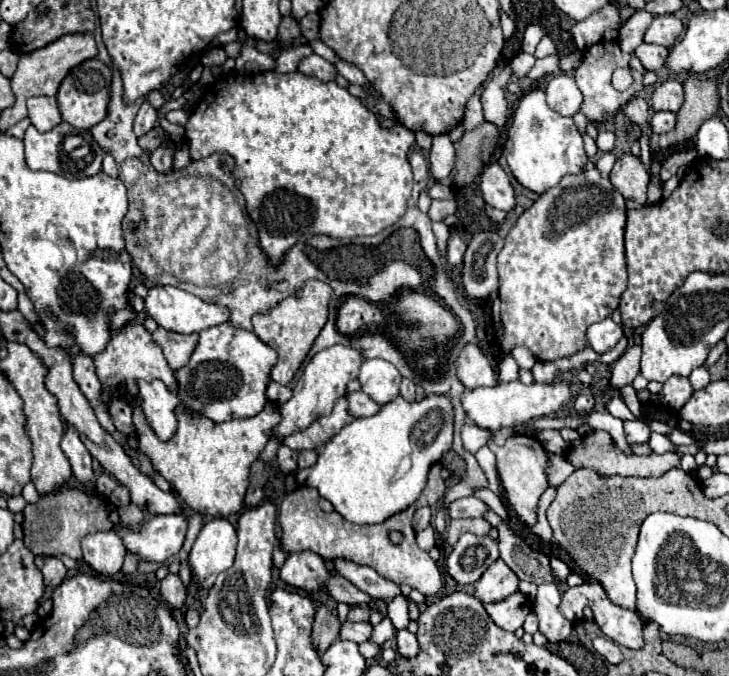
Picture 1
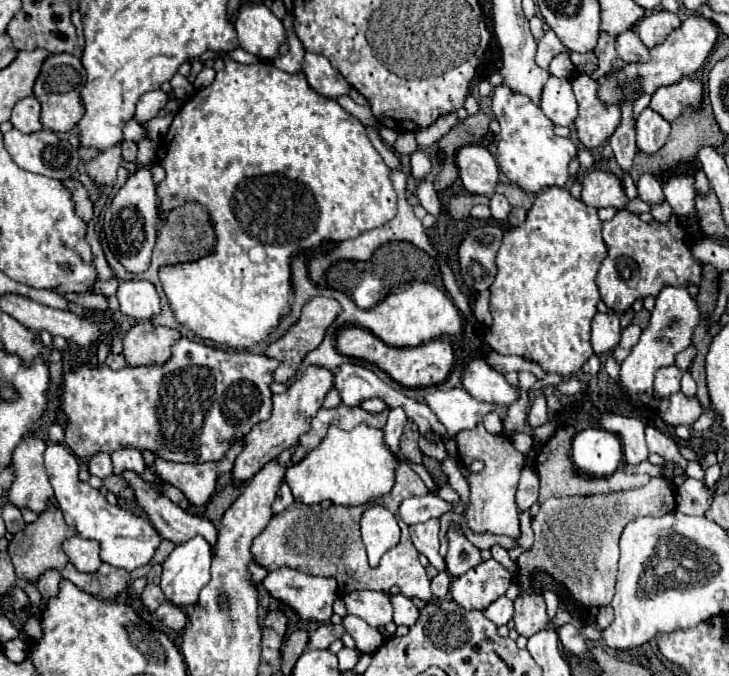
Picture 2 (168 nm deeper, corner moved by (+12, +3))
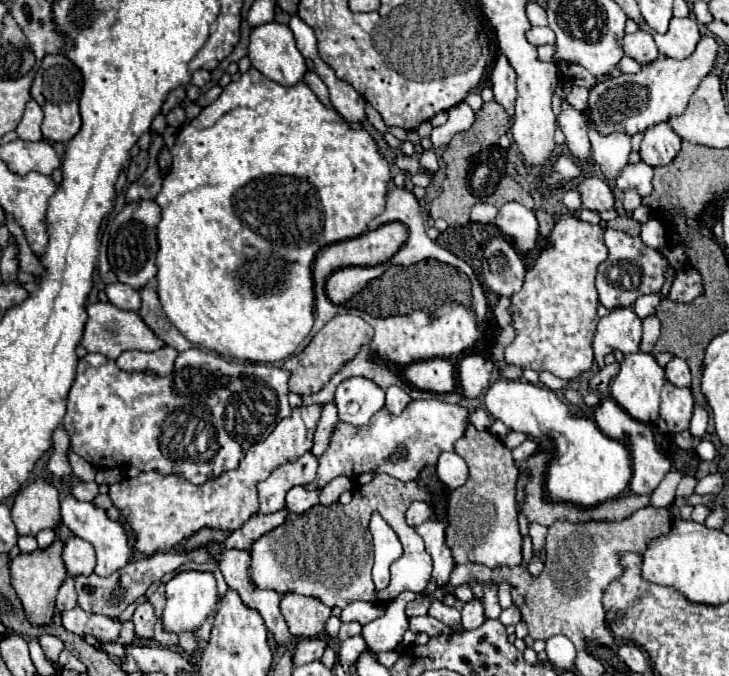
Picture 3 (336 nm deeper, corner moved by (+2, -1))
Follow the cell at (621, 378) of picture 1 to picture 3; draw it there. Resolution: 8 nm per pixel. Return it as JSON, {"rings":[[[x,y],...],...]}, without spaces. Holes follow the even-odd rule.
{"rings":[[[650,315],[650,317],[644,319],[644,335],[642,335],[640,351],[642,353],[652,353],[658,337],[660,337],[660,321],[658,321],[656,315]]]}

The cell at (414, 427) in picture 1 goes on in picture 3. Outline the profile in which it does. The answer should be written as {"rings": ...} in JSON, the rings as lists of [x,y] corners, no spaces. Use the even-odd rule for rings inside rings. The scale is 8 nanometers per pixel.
{"rings":[[[292,487],[286,495],[286,507],[284,509],[292,515],[300,515],[318,503],[318,495],[320,495],[318,489],[306,491],[304,487]]]}

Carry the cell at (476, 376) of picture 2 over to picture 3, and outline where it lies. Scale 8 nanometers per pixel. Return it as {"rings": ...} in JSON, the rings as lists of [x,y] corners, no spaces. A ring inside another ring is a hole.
{"rings":[[[498,379],[486,391],[486,409],[492,413],[492,417],[504,421],[512,431],[526,433],[530,439],[548,437],[552,441],[554,461],[548,463],[544,483],[550,501],[594,507],[610,499],[618,499],[628,489],[632,477],[628,445],[604,435],[588,417],[576,417],[554,391],[522,379]]]}

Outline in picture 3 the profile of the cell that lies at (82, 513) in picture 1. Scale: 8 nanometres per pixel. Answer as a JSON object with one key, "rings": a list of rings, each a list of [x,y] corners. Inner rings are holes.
{"rings":[[[56,539],[48,549],[34,551],[32,555],[18,555],[10,563],[10,575],[12,575],[12,587],[18,595],[18,599],[22,601],[26,617],[30,619],[30,623],[34,623],[36,627],[50,625],[52,615],[56,611],[54,601],[56,601],[58,587],[68,577],[64,561],[62,561],[62,541]]]}

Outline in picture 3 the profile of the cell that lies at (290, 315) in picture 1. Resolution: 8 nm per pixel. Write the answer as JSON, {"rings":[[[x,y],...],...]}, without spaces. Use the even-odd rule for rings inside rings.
{"rings":[[[336,315],[330,323],[326,323],[316,337],[310,341],[310,345],[284,361],[284,369],[288,369],[292,373],[290,377],[290,391],[298,393],[298,395],[310,395],[310,393],[318,393],[332,375],[336,375],[340,371],[340,367],[344,367],[350,359],[354,359],[354,355],[358,355],[358,351],[362,349],[362,345],[370,343],[374,337],[374,329],[356,315]]]}

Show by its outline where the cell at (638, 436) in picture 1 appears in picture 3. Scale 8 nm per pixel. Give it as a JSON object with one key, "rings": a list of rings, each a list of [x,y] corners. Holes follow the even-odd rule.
{"rings":[[[604,399],[594,413],[594,419],[598,423],[598,427],[610,435],[612,439],[626,439],[626,443],[630,443],[630,457],[632,457],[632,467],[634,467],[634,475],[630,481],[630,491],[636,495],[644,495],[644,493],[652,493],[660,481],[664,479],[664,475],[670,471],[670,461],[658,451],[656,443],[654,443],[654,433],[652,427],[646,423],[640,423],[636,419],[632,419],[630,415],[626,415],[626,411],[622,411],[612,399]]]}

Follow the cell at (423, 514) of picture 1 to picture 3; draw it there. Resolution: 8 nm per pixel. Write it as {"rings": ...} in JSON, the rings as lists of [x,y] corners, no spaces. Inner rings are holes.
{"rings":[[[414,501],[410,503],[408,511],[406,511],[406,523],[410,523],[410,527],[420,525],[424,521],[428,521],[432,517],[432,507],[424,501]]]}

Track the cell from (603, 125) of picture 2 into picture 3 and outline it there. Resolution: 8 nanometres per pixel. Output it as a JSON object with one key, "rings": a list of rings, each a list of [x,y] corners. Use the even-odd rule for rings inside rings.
{"rings":[[[590,127],[592,159],[600,167],[600,173],[608,181],[616,181],[622,169],[628,165],[630,157],[630,137],[624,133],[612,133],[602,137],[594,127]]]}

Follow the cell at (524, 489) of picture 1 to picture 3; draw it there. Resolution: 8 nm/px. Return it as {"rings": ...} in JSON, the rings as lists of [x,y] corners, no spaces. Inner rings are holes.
{"rings":[[[466,427],[466,435],[454,443],[454,451],[468,463],[468,481],[454,489],[448,497],[446,545],[452,551],[454,563],[476,563],[490,569],[508,565],[516,567],[522,561],[522,535],[518,531],[516,511],[516,481],[518,469],[512,451],[488,431]]]}

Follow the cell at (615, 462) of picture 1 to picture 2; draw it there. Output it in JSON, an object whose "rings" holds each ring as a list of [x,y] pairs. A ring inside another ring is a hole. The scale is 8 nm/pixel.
{"rings":[[[562,427],[550,437],[538,451],[536,455],[536,473],[540,477],[540,497],[538,501],[542,503],[546,497],[552,495],[596,495],[596,493],[608,493],[608,491],[622,491],[622,489],[634,489],[642,487],[650,481],[650,475],[636,475],[636,473],[626,473],[624,469],[616,469],[612,475],[606,477],[592,477],[592,475],[580,475],[576,467],[572,467],[572,457],[568,455],[568,447],[572,447],[572,435],[576,435],[574,427]]]}

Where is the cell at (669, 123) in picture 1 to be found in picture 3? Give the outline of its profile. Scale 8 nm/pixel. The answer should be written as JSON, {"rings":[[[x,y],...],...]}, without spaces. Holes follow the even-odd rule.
{"rings":[[[658,123],[644,133],[640,157],[652,167],[668,165],[678,155],[680,143],[682,139],[670,129],[668,123]]]}

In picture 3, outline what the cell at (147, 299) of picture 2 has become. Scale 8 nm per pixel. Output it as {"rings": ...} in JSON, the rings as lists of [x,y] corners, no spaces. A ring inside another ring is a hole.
{"rings":[[[108,283],[104,291],[106,291],[112,305],[116,305],[120,309],[126,309],[126,311],[138,311],[140,309],[140,295],[130,285]]]}

